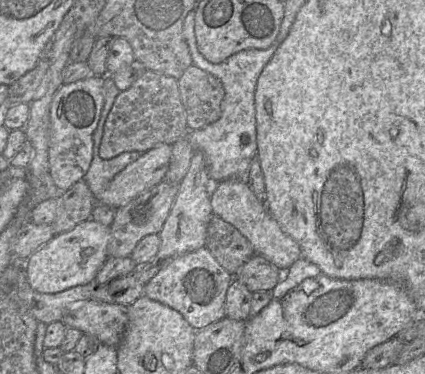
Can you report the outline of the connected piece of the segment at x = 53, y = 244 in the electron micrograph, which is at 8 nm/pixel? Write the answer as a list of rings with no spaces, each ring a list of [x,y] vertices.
[[[92,218],[72,230],[56,234],[25,261],[25,274],[30,286],[39,293],[55,294],[70,288],[93,283],[107,260],[110,227]]]

